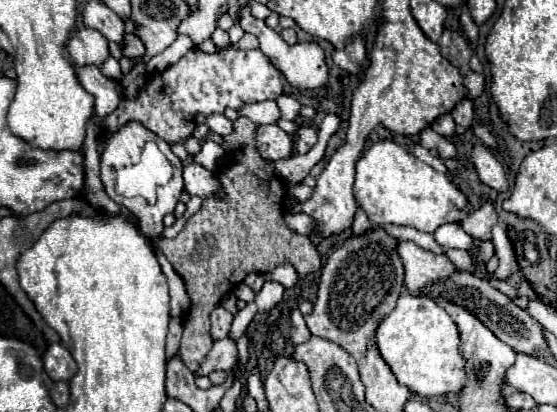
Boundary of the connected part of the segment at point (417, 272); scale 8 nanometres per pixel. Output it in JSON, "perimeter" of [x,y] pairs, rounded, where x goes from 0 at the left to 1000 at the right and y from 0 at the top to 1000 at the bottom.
{"perimeter":[[[716,587],[713,617],[727,646],[727,694],[741,714],[759,714],[756,699],[820,660],[820,650],[813,650],[799,621],[763,612],[759,602],[749,602],[749,592]]]}

